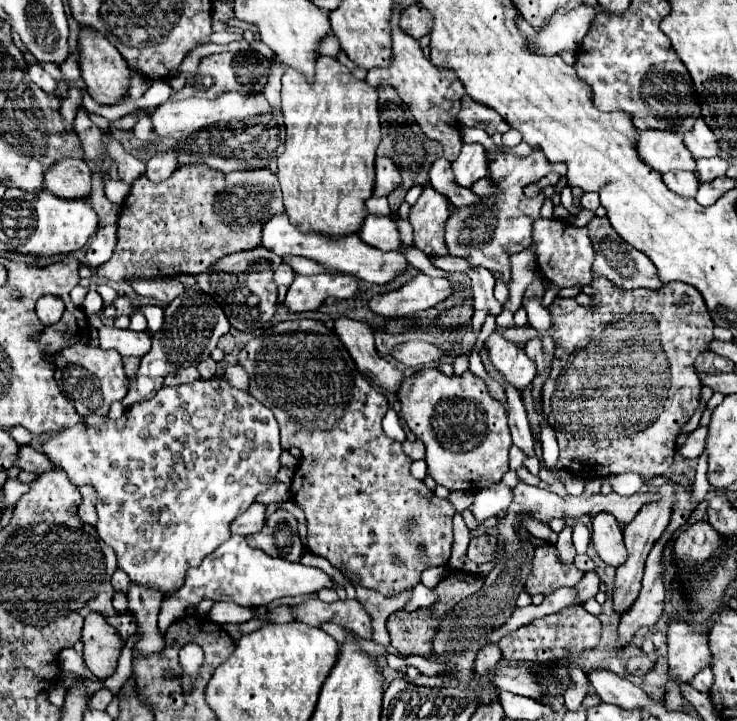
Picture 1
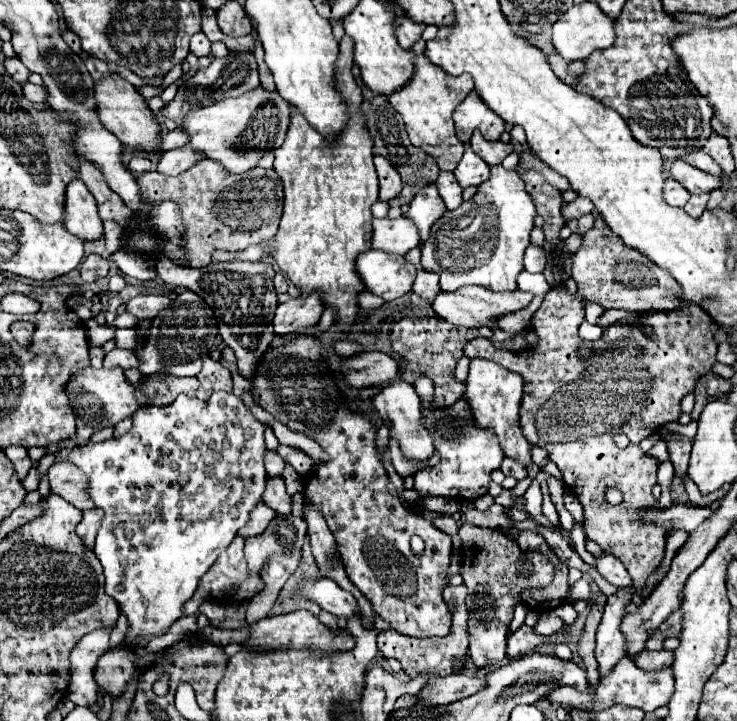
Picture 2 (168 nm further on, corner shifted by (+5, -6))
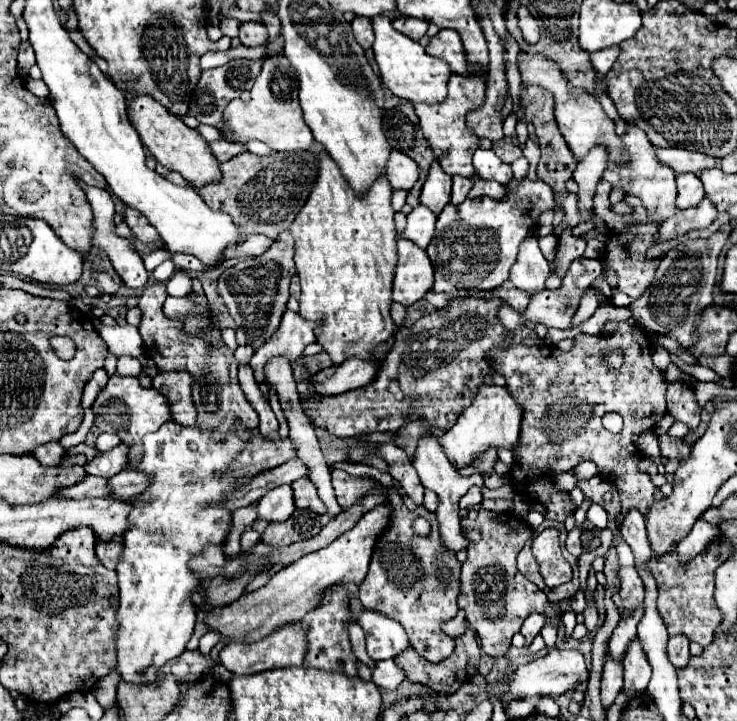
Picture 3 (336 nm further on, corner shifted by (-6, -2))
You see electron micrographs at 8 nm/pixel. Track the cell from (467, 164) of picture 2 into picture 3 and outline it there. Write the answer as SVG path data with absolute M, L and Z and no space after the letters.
M477 150L473 156L473 166L479 178L495 180L499 184L507 184L513 178L511 166L501 162L493 150Z

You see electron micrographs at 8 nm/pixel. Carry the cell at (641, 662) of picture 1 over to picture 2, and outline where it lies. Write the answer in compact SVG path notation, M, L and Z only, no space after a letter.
M662 648L662 650L644 650L638 658L636 658L636 666L642 670L662 670L672 666L672 652Z

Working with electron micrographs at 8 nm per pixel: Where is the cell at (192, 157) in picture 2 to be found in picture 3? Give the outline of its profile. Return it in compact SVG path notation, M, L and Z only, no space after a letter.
M215 140L215 142L209 142L207 144L209 146L209 150L211 150L211 154L219 160L219 162L225 162L225 160L229 160L229 158L233 158L235 154L241 154L241 152L245 152L245 148L241 146L241 144L231 144L231 142L227 142L227 140Z

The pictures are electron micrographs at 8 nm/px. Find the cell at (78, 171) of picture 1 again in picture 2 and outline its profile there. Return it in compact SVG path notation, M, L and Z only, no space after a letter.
M80 180L70 182L66 188L64 226L68 232L72 232L74 236L80 236L80 240L86 240L86 242L96 242L104 236L96 200Z

